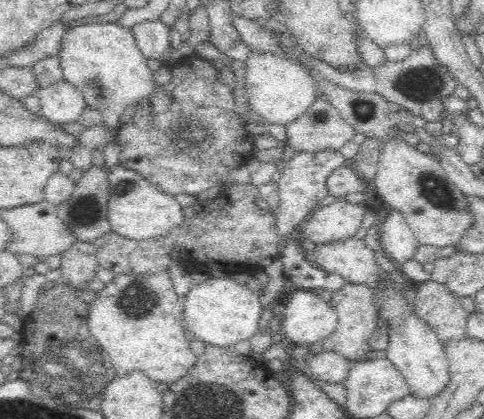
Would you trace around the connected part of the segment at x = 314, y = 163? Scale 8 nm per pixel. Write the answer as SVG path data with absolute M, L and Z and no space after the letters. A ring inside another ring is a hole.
M321 150L315 153L297 152L283 163L282 175L278 180L279 204L273 212L278 235L288 235L296 228L299 230L315 209L325 206L323 202L331 198L326 187L327 177L340 166L349 165L349 160L337 150Z

